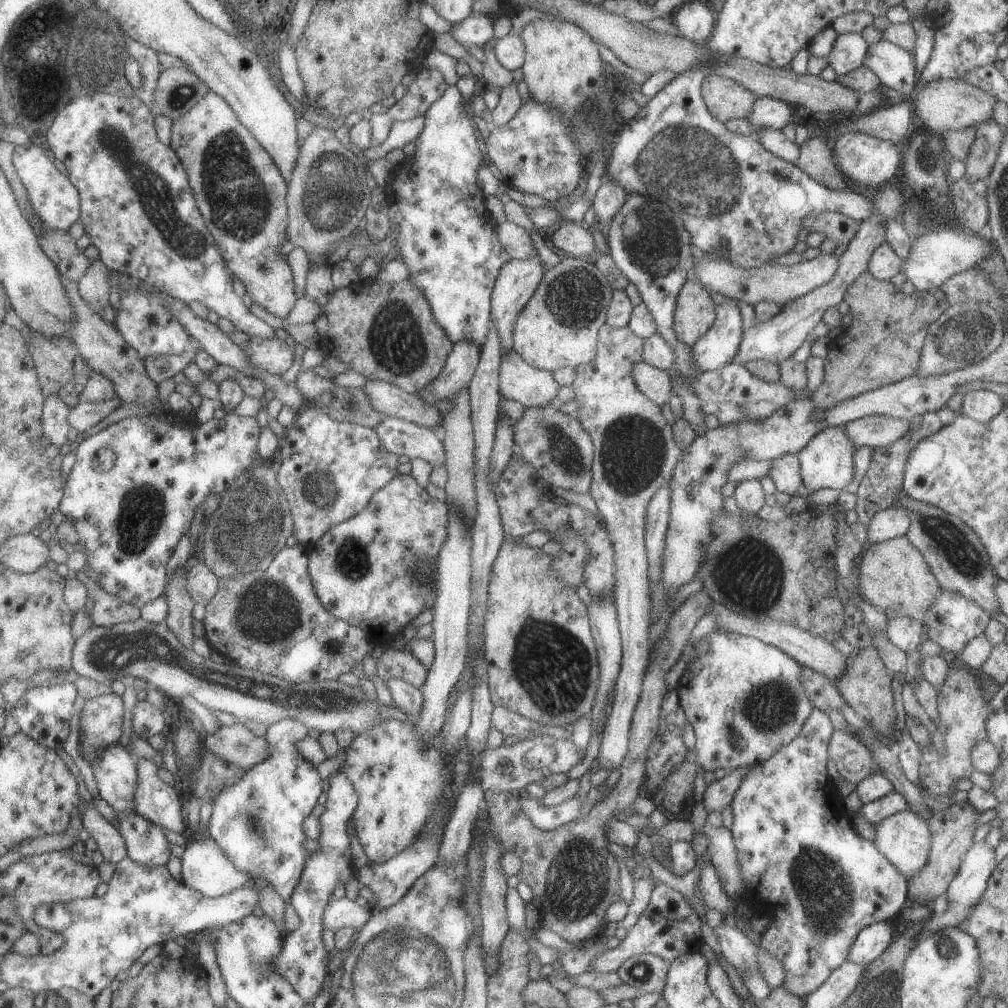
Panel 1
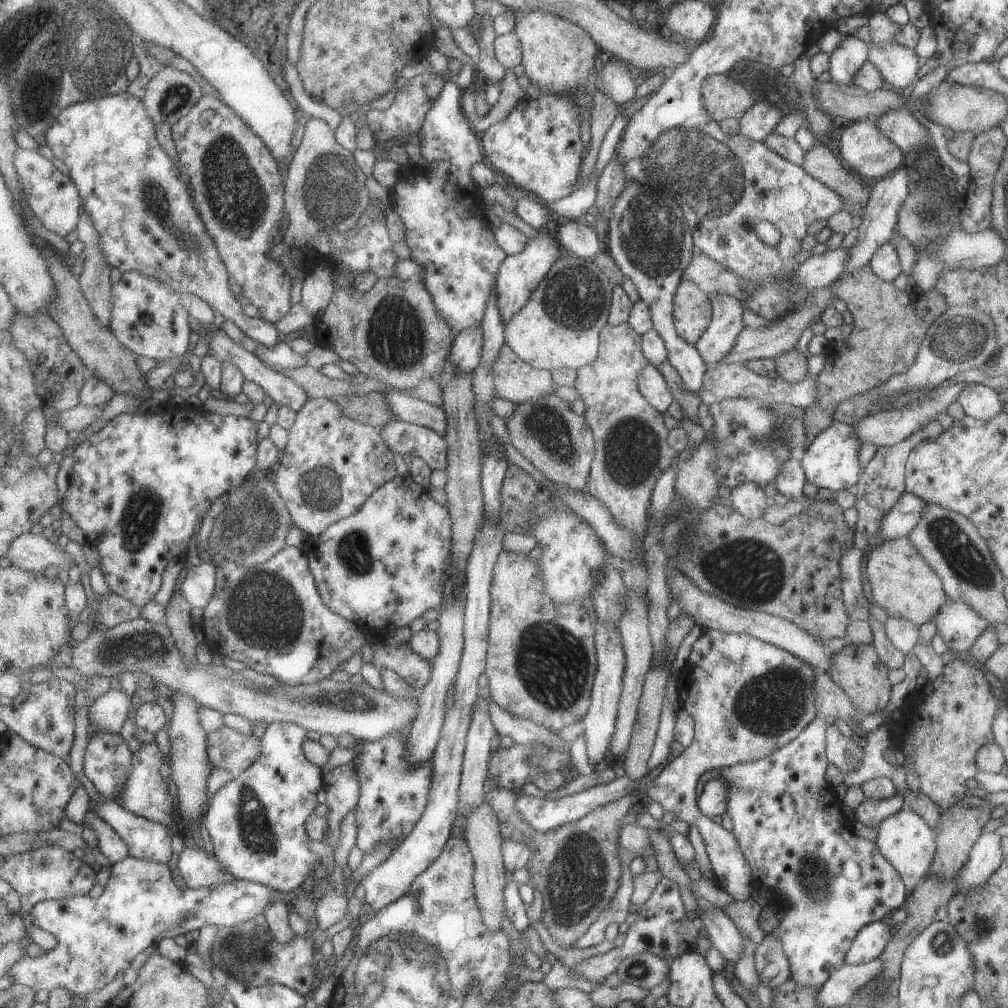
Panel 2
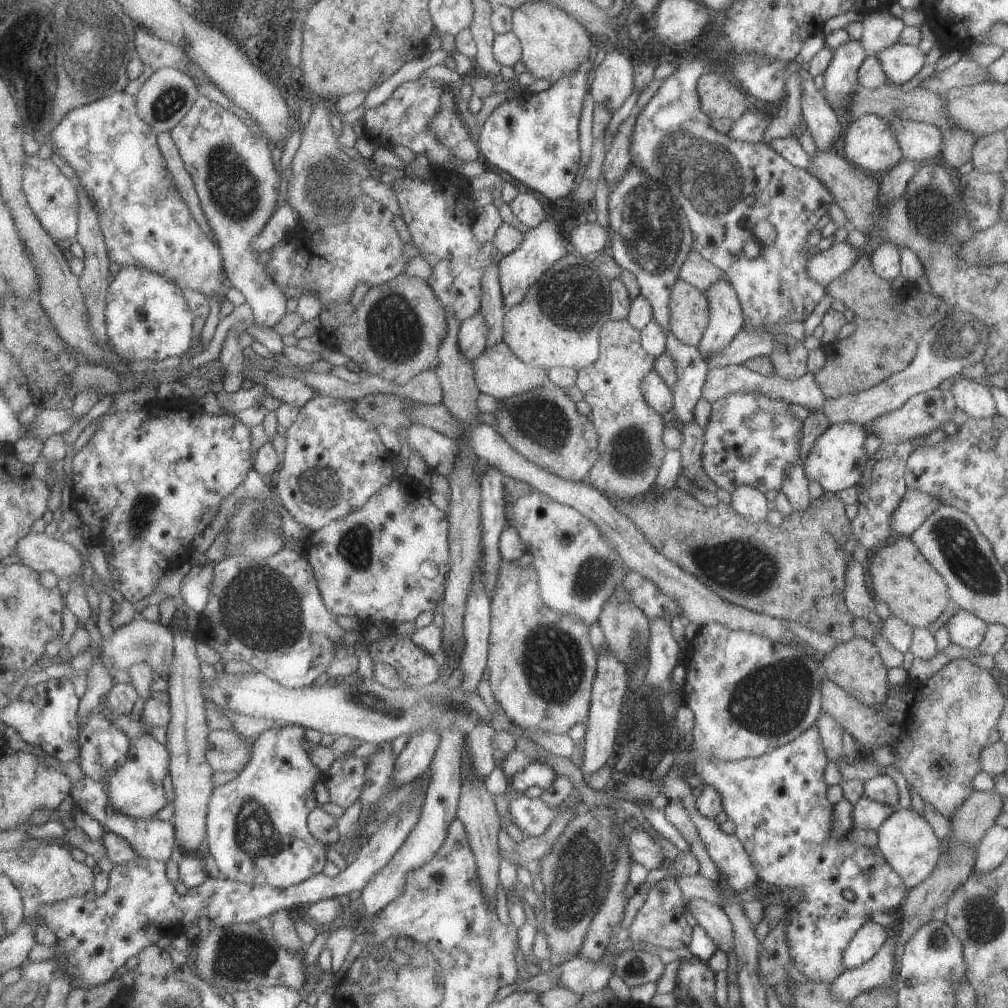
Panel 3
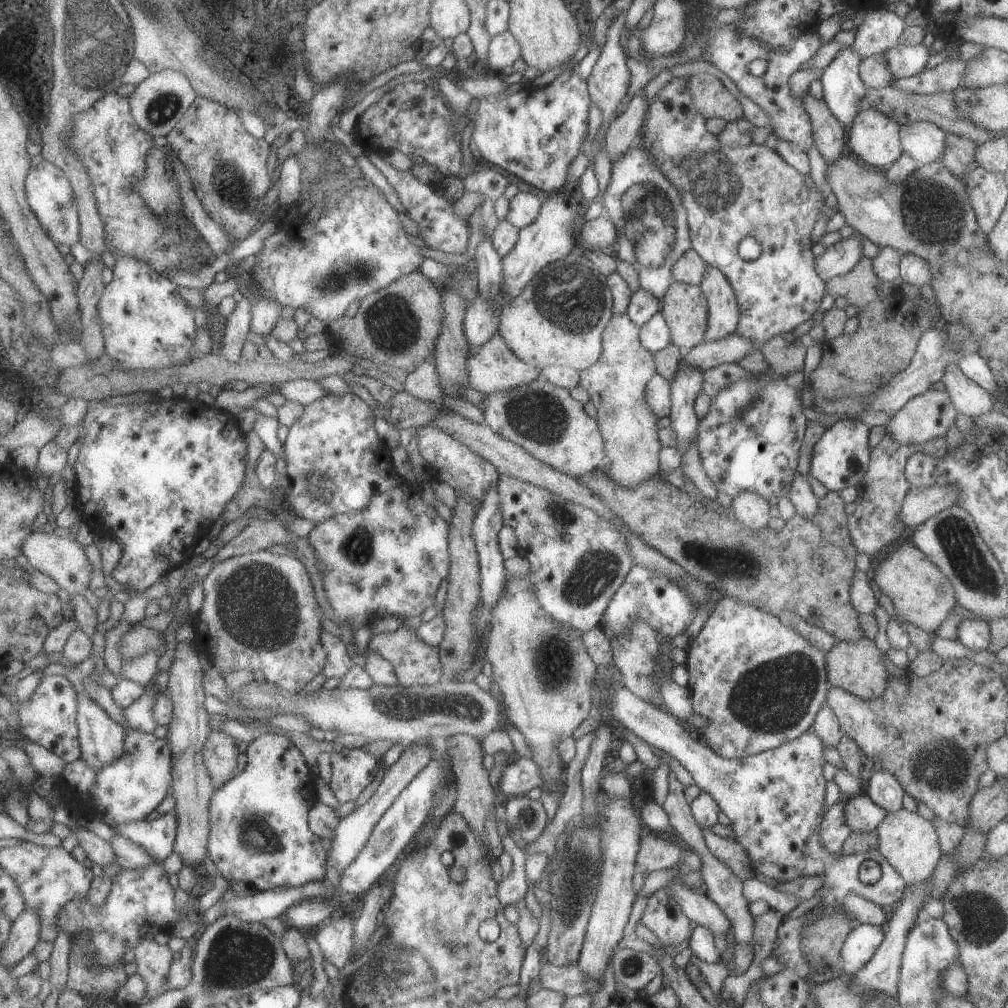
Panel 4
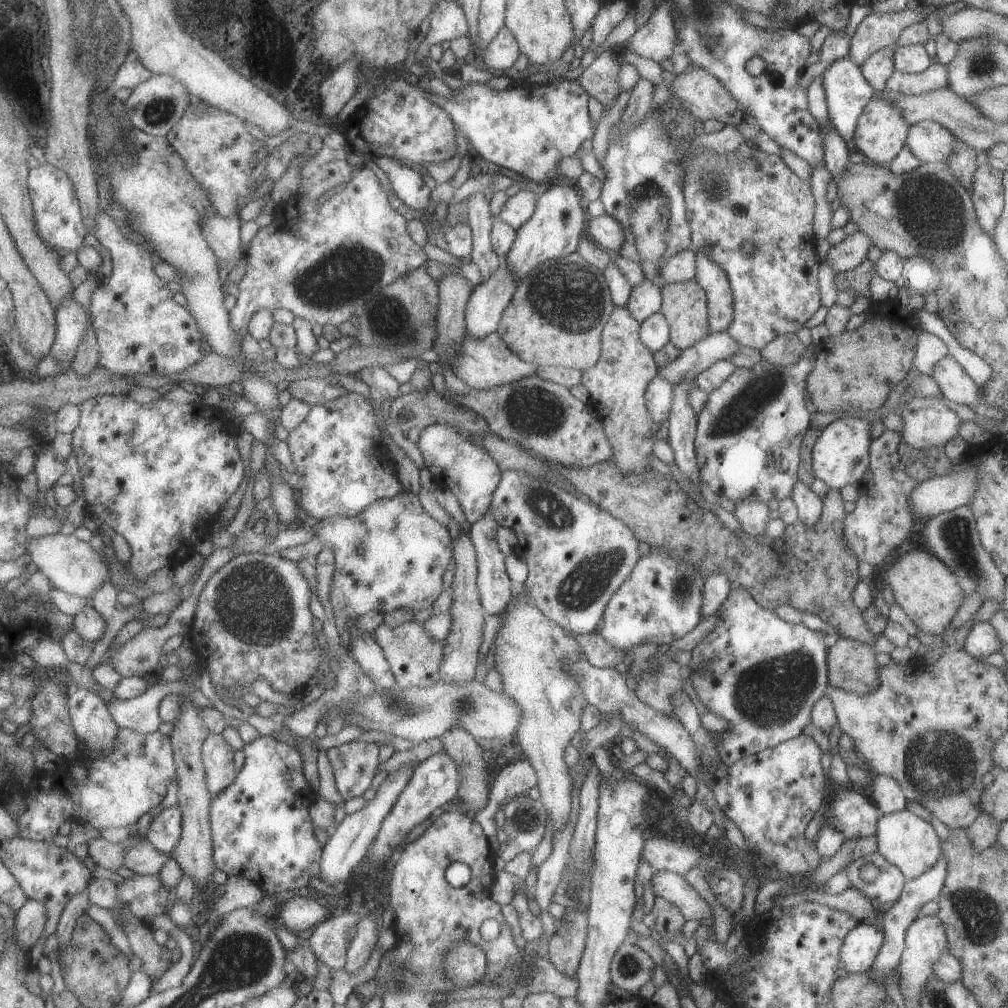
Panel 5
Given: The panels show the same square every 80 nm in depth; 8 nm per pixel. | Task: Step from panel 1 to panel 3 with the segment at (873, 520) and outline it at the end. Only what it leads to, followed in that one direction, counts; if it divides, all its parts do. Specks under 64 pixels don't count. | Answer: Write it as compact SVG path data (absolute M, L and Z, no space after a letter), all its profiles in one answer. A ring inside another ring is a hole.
M907 489L890 516L893 536L908 537L940 504L936 498L928 494Z

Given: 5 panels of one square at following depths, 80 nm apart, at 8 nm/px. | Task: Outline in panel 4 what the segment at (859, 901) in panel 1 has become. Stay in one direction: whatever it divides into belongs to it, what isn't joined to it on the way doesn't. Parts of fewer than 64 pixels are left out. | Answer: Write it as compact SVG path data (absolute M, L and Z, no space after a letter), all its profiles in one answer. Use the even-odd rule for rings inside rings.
M613 666L597 667L591 698L593 708L607 709L615 721L622 723L624 728L651 748L661 749L678 760L691 774L694 784L713 797L720 811L729 819L734 845L745 850L752 868L761 879L773 885L793 881L797 877L822 875L820 900L810 910L820 917L804 926L798 947L810 967L820 967L825 971L825 978L843 975L839 964L840 950L851 929L859 924L849 913L840 910L838 901L853 891L881 908L893 908L901 902L906 884L878 849L859 851L853 855L841 854L841 851L830 853L819 842L825 806L826 780L822 773L825 752L822 740L814 731L807 730L789 742L756 755L722 759L673 715L665 714L649 701L637 698L622 683L620 672ZM867 859L876 862L881 871L880 878L873 884L861 883L857 877L859 864Z

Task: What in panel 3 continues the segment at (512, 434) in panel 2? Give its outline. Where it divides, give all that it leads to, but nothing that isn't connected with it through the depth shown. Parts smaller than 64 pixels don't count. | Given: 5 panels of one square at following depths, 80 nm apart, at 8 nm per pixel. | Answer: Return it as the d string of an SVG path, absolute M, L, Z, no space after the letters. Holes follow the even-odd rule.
M548 382L538 389L503 399L500 403L501 406L491 413L495 419L495 425L497 424L495 430L516 453L529 462L535 463L535 466L540 469L566 481L584 482L589 469L598 459L597 433L588 418L577 412L575 403L566 396L564 389L555 387Z

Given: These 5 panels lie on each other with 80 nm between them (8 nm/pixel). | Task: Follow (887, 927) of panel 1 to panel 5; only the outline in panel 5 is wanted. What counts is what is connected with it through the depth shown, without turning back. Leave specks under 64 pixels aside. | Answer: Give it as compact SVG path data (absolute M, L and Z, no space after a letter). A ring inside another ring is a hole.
M857 923L841 943L840 966L847 973L865 973L883 942L882 938L883 933L875 925Z

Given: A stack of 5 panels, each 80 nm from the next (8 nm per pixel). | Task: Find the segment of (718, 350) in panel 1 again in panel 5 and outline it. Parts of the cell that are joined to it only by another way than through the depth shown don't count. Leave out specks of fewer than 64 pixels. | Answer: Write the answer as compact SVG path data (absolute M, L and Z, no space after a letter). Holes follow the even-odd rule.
M695 252L695 281L706 296L708 332L726 331L733 320L732 290L723 269L704 255Z

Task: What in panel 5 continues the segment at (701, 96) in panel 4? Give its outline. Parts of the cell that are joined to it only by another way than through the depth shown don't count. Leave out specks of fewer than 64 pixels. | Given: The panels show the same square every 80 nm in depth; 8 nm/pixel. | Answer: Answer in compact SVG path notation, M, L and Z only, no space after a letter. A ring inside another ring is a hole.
M689 69L685 74L675 75L667 87L684 102L689 114L701 122L715 119L725 125L736 125L743 121L742 106L705 69Z

